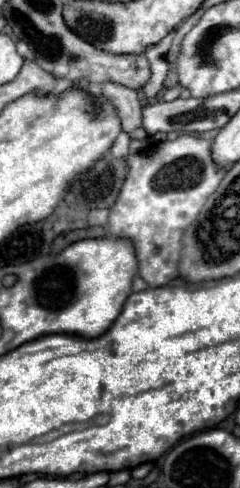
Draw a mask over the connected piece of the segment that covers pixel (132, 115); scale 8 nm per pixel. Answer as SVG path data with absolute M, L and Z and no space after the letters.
M104 82L100 86L100 94L112 102L112 106L118 110L118 116L122 120L124 132L130 132L140 126L140 102L136 98L136 92L132 88L124 88L114 82Z

